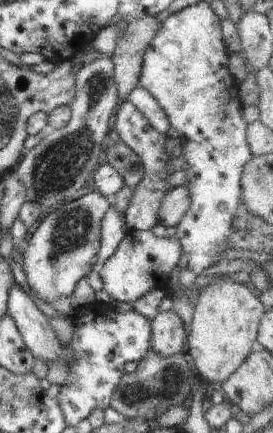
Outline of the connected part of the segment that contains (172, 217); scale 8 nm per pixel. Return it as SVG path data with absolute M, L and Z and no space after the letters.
M178 186L170 188L170 191L164 195L160 209L158 209L158 224L164 227L176 227L184 219L186 211L190 209L190 191L188 187Z

